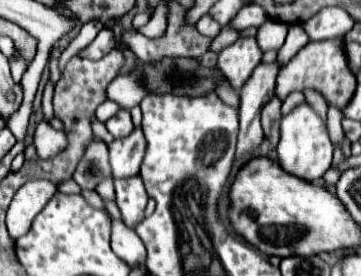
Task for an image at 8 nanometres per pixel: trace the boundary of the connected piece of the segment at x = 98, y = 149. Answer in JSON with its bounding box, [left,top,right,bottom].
[73,139,111,189]

